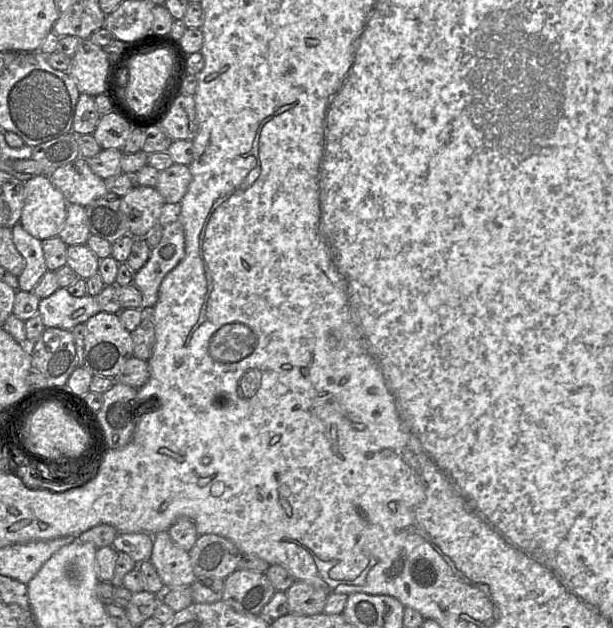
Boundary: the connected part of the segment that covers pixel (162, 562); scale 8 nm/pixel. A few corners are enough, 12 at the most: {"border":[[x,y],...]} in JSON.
{"border":[[168,530],[153,536],[151,563],[165,589],[195,580],[189,551]]}

